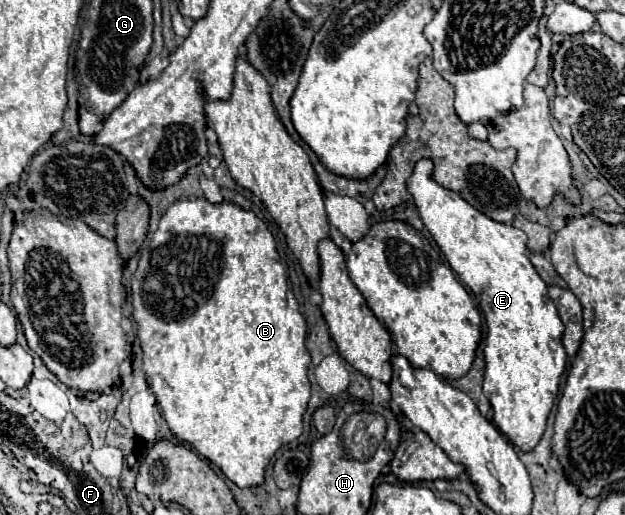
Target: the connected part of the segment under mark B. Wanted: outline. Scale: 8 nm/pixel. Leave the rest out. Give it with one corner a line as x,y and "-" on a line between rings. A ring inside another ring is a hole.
206,198
196,200
178,200
174,202
162,216
158,230
154,232
148,248
142,252
138,270
132,280
132,318
138,326
138,338
142,344
142,370
148,376
148,384
156,394
158,408
168,422
174,438
182,444
188,444
194,452
216,464
226,478
230,478
238,488
260,486
264,482
264,472
270,458
282,444
296,440
302,434
302,420
306,414
306,406
310,400
310,382
308,382
308,366
310,354
306,350
306,322
300,314
299,305
286,282
286,270
280,264
280,256
276,252
274,238
260,218
252,212
244,212
234,204
222,202
220,206
210,204

